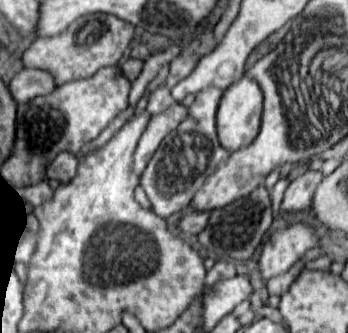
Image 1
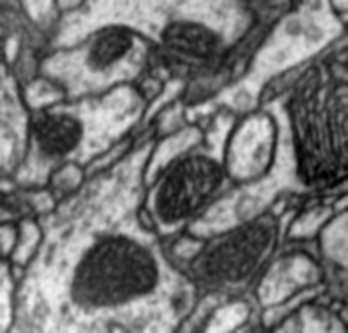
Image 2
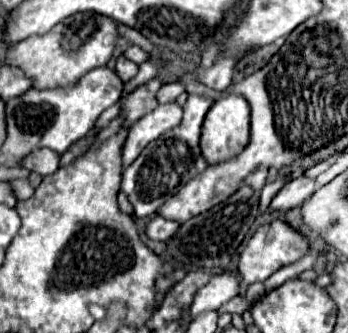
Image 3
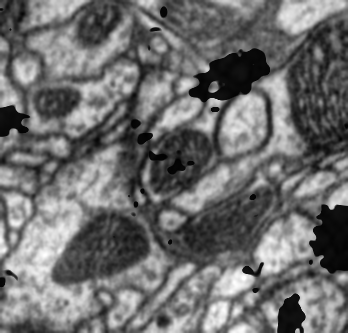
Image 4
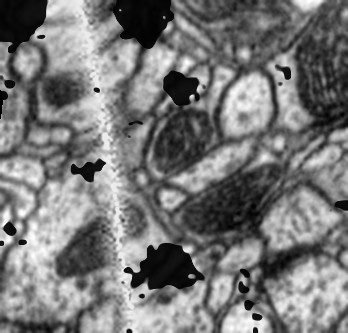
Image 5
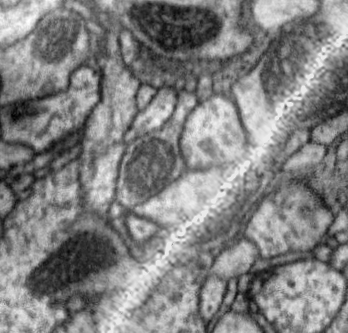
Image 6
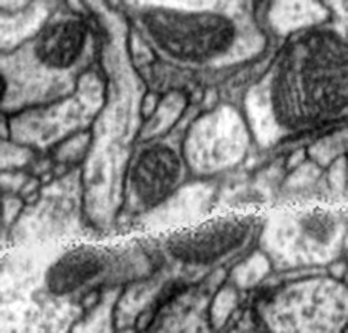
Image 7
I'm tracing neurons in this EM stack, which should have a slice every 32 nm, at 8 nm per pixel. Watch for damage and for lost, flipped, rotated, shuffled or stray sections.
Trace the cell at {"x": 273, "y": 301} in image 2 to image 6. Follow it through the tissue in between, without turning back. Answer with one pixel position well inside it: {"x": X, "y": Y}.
{"x": 292, "y": 220}

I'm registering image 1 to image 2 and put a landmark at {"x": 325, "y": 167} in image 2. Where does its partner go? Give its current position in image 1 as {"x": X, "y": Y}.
{"x": 315, "y": 129}

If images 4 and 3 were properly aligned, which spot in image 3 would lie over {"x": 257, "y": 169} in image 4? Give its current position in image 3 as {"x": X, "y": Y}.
{"x": 241, "y": 175}

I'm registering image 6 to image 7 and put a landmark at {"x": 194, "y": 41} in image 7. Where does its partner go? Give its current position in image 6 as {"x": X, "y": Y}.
{"x": 186, "y": 35}

